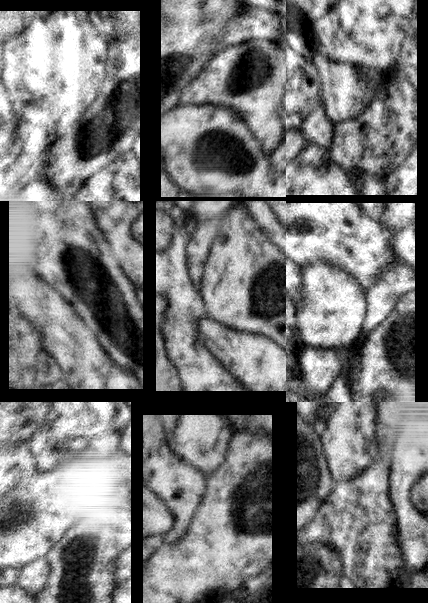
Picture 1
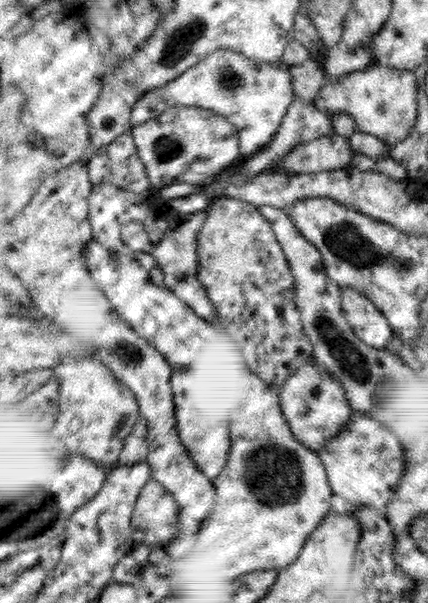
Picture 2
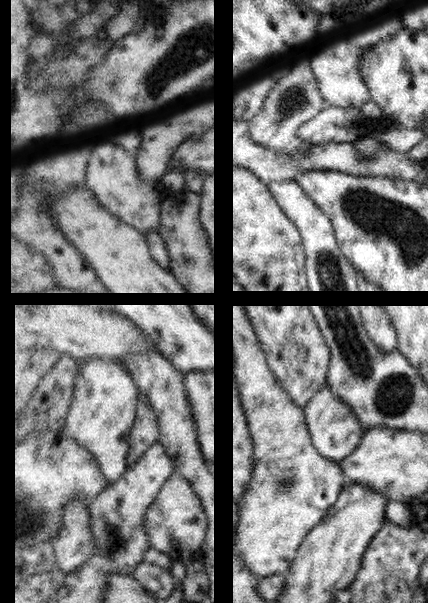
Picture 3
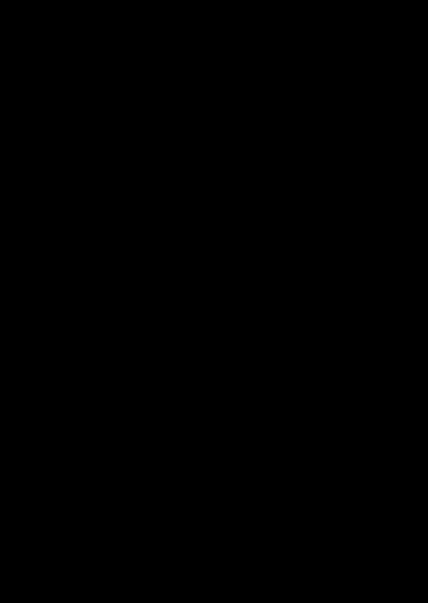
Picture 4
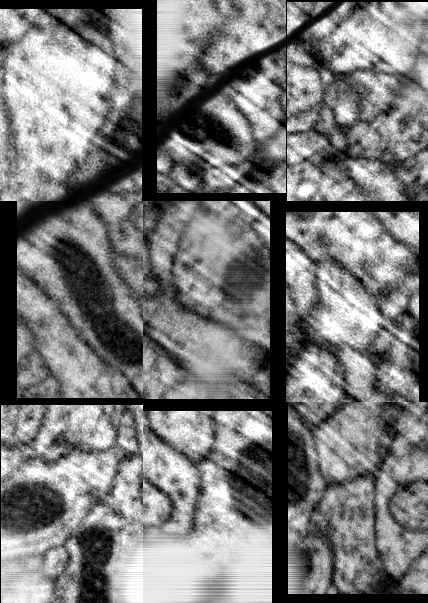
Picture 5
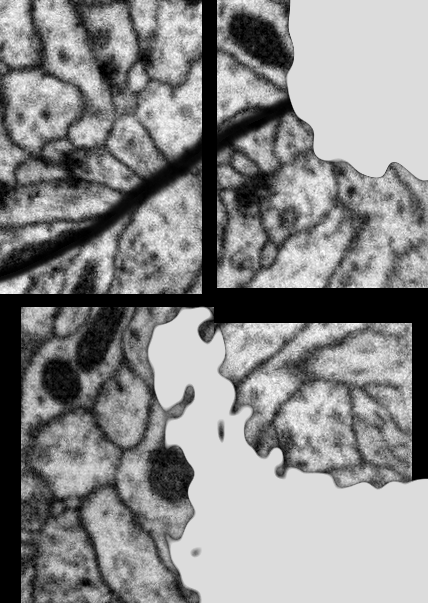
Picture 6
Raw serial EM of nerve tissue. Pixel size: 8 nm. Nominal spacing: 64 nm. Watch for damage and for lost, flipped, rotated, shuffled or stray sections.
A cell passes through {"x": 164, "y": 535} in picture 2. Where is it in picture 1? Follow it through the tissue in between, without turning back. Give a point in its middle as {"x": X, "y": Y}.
{"x": 149, "y": 513}

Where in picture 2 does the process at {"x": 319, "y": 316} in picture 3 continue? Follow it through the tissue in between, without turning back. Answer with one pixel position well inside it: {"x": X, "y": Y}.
{"x": 381, "y": 387}

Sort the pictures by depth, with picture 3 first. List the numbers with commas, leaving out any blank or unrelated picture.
3, 6, 2, 5, 1

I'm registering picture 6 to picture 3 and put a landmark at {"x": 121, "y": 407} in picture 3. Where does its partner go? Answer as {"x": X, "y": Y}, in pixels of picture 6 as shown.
{"x": 294, "y": 431}

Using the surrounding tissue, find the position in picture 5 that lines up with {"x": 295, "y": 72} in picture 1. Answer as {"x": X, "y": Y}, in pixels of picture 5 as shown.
{"x": 300, "y": 84}

